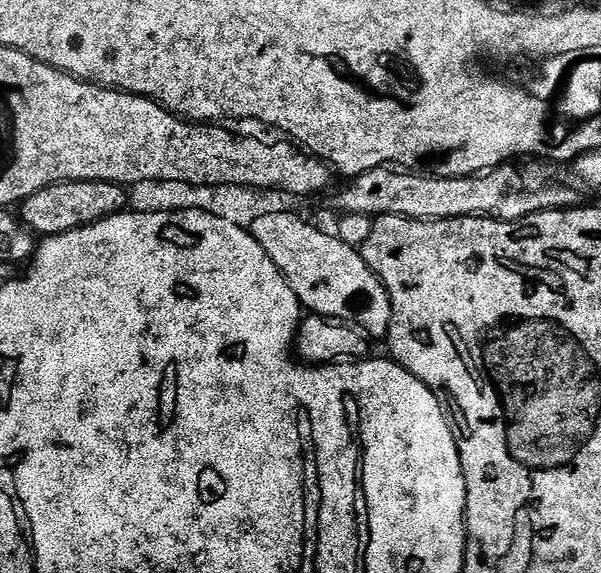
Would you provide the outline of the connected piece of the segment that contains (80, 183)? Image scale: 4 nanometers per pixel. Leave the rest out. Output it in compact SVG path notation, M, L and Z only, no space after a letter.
M59 180L56 184L30 194L18 208L18 219L37 237L57 236L94 222L102 222L129 207L125 185L101 180Z

